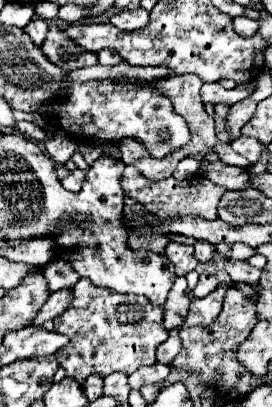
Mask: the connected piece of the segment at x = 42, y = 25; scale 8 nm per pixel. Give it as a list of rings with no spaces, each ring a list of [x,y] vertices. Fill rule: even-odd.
[[[33,18],[33,20],[25,26],[25,32],[31,36],[33,44],[41,46],[41,44],[43,44],[43,40],[45,40],[47,28],[49,28],[49,22],[47,22],[47,20],[43,20],[43,18]]]

